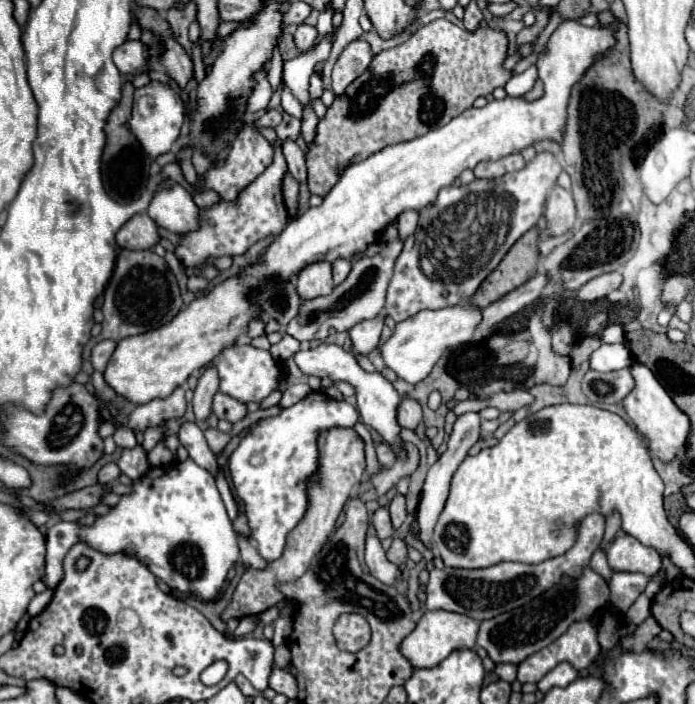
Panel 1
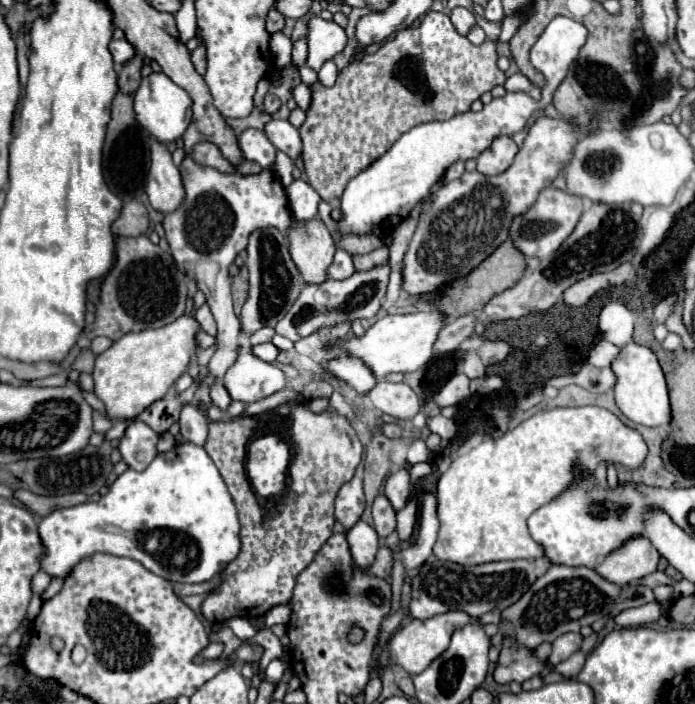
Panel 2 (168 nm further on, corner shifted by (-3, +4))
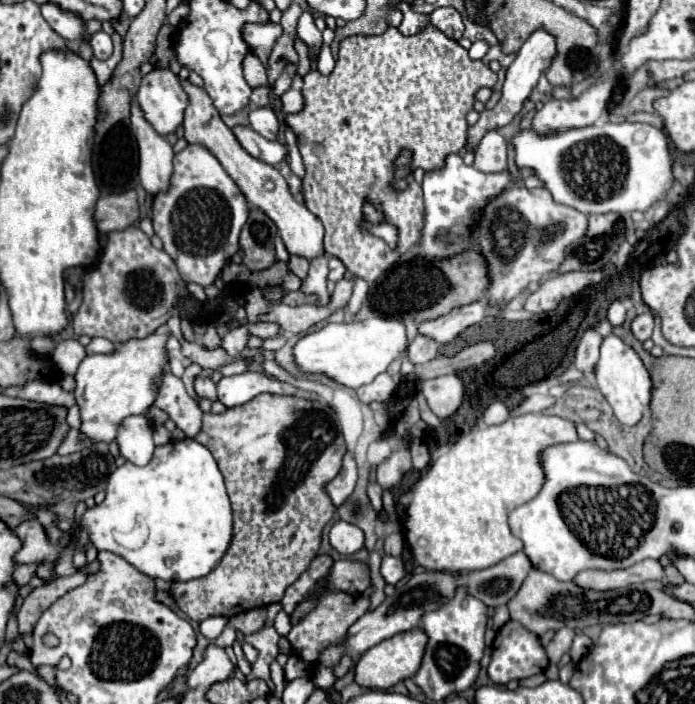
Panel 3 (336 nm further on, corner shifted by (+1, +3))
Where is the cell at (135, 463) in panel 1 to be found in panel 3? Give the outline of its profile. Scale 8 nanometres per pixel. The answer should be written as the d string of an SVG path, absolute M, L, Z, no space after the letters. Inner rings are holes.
M128 416L120 428L116 442L120 446L120 454L136 464L144 466L152 458L154 442L152 442L152 424L146 416Z

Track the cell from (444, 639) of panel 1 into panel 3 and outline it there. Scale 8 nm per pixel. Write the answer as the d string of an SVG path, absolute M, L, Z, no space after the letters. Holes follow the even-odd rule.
M414 628L402 634L396 634L388 640L382 640L380 644L372 646L368 652L362 654L362 658L356 664L356 682L364 688L390 688L400 680L406 680L414 676L422 664L422 656L428 644L428 634L424 628Z

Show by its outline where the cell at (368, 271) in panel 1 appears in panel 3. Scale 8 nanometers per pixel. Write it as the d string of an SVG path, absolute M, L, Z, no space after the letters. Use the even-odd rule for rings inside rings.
M256 322L256 324L248 324L250 328L250 334L256 334L260 338L276 338L282 334L282 328L274 322Z

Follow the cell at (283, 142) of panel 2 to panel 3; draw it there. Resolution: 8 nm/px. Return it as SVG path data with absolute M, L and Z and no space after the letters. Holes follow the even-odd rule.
M252 108L250 110L250 126L264 136L266 140L278 140L278 132L280 132L280 120L274 114L274 110L268 108Z

